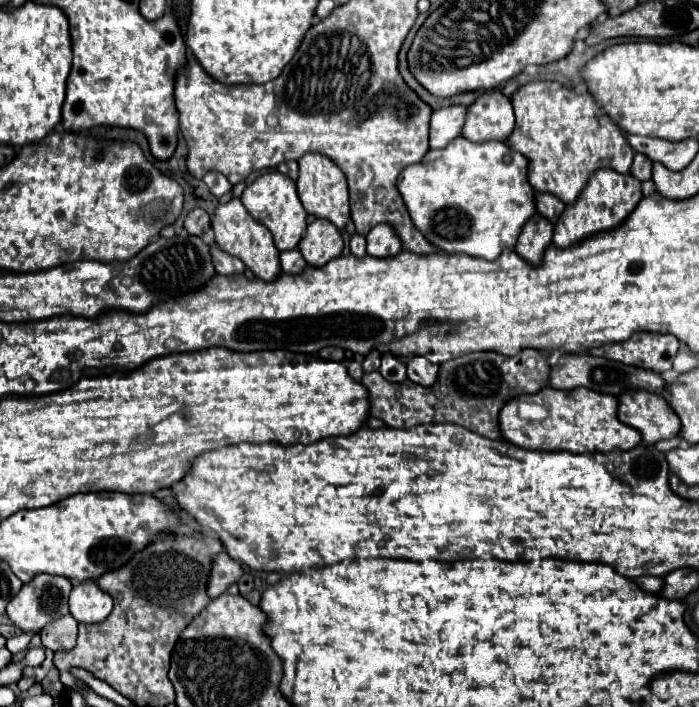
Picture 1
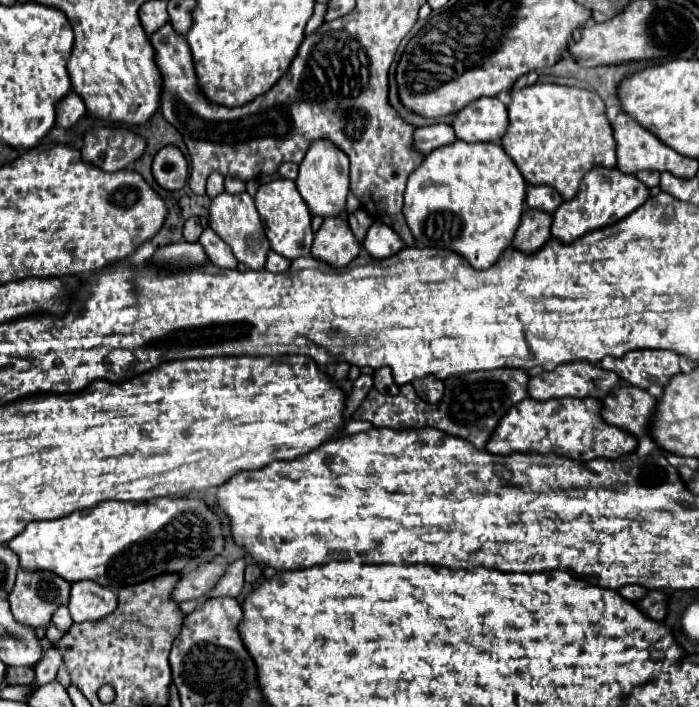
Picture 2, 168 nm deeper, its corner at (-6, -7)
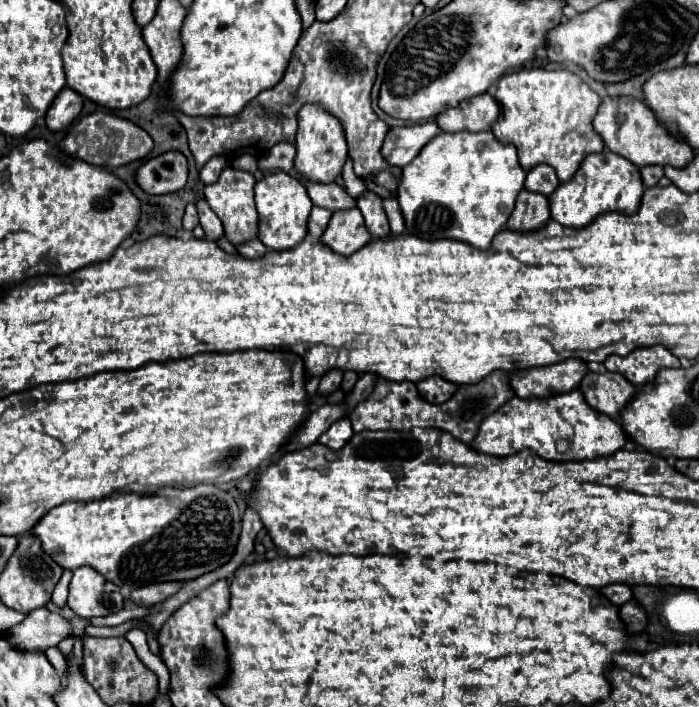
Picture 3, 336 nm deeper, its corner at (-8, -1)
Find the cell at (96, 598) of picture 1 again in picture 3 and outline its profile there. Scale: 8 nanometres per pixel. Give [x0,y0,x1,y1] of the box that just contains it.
[68,567,124,619]

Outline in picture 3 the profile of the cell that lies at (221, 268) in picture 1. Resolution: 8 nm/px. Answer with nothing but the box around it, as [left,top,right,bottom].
[196,199,224,241]

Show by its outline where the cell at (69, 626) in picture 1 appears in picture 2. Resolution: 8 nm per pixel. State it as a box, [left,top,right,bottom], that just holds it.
[52,605,74,631]

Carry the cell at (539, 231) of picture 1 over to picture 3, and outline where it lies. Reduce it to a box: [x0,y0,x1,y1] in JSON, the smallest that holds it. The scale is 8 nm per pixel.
[506,189,550,233]

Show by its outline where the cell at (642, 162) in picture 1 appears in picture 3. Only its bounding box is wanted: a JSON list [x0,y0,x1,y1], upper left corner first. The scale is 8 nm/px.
[640,165,664,187]

